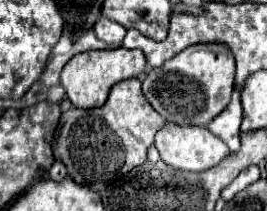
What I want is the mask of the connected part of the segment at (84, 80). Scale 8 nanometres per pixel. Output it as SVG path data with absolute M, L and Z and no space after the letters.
M118 47L118 49L104 49L104 51L86 51L72 57L72 61L62 69L60 81L74 107L94 109L104 105L112 85L128 77L138 77L144 69L146 69L146 57L140 49Z

